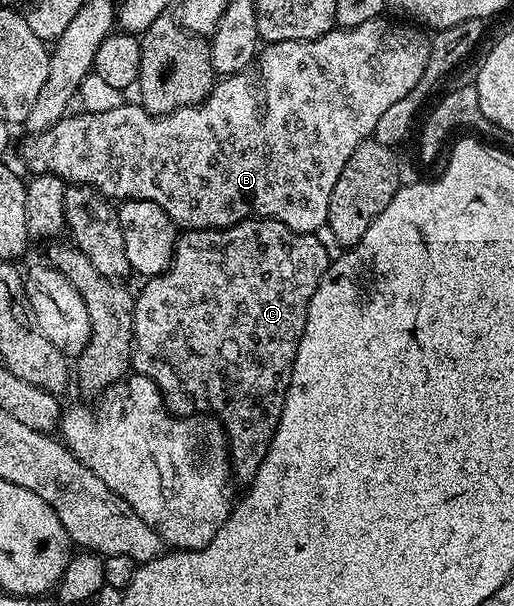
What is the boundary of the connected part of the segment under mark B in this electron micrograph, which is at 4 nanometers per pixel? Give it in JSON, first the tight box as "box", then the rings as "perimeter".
{"box":[21,16,430,233],"perimeter":[[[385,16],[372,18],[352,28],[334,28],[323,36],[311,40],[283,40],[268,43],[258,53],[252,68],[246,68],[240,74],[226,74],[220,80],[214,81],[212,92],[199,106],[179,108],[170,114],[148,114],[145,107],[140,104],[134,106],[122,104],[94,114],[80,112],[81,114],[66,116],[43,132],[29,134],[26,142],[21,146],[21,158],[25,161],[26,168],[33,174],[54,174],[66,184],[90,186],[110,200],[131,198],[151,200],[151,204],[159,204],[159,208],[163,208],[163,212],[167,212],[167,216],[171,216],[171,220],[185,230],[210,230],[210,228],[242,222],[245,218],[270,218],[279,220],[279,224],[287,224],[287,228],[295,232],[314,233],[329,221],[331,192],[335,192],[335,180],[339,180],[339,172],[343,172],[343,164],[351,160],[351,152],[355,152],[359,144],[372,139],[375,124],[379,124],[379,116],[384,116],[387,108],[393,107],[398,100],[403,100],[403,96],[407,96],[407,92],[411,92],[411,88],[419,84],[427,68],[430,35],[416,25],[406,24],[401,20],[388,22],[387,18]]]}

